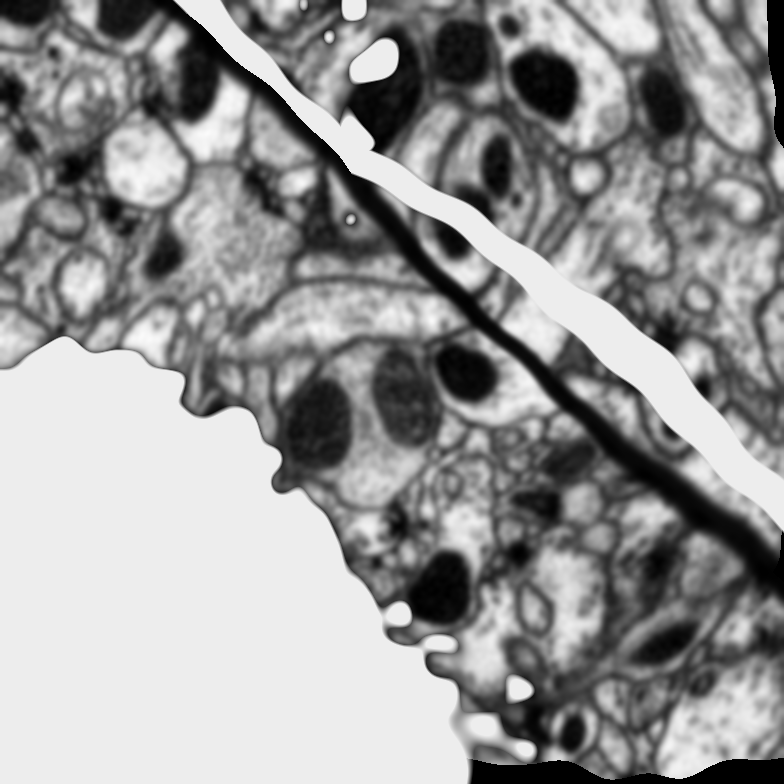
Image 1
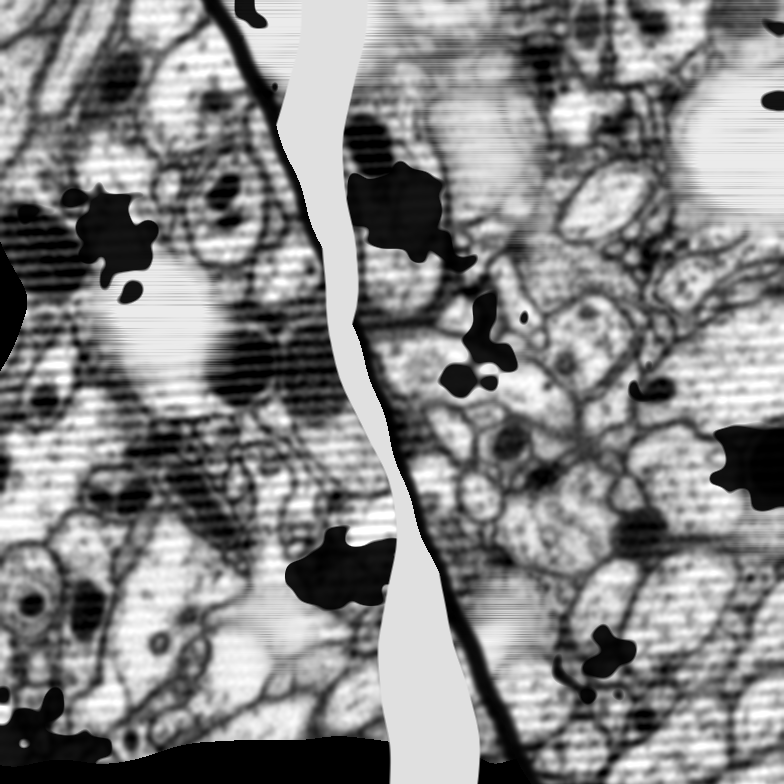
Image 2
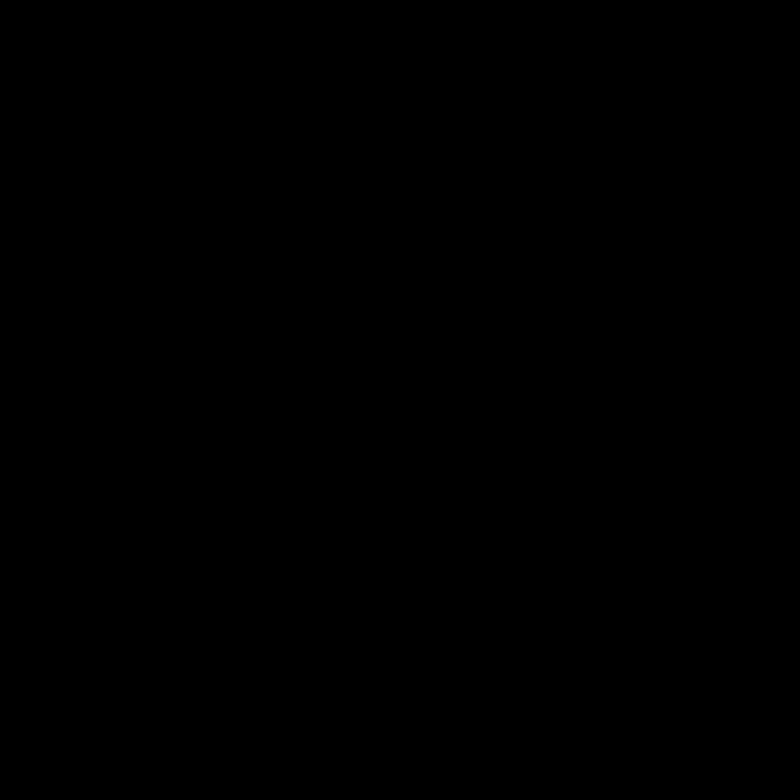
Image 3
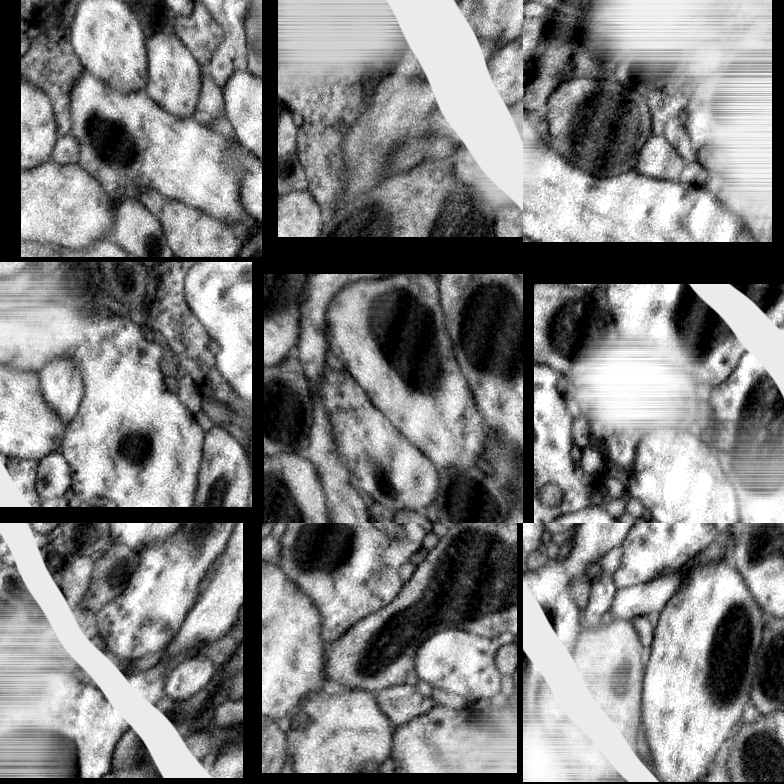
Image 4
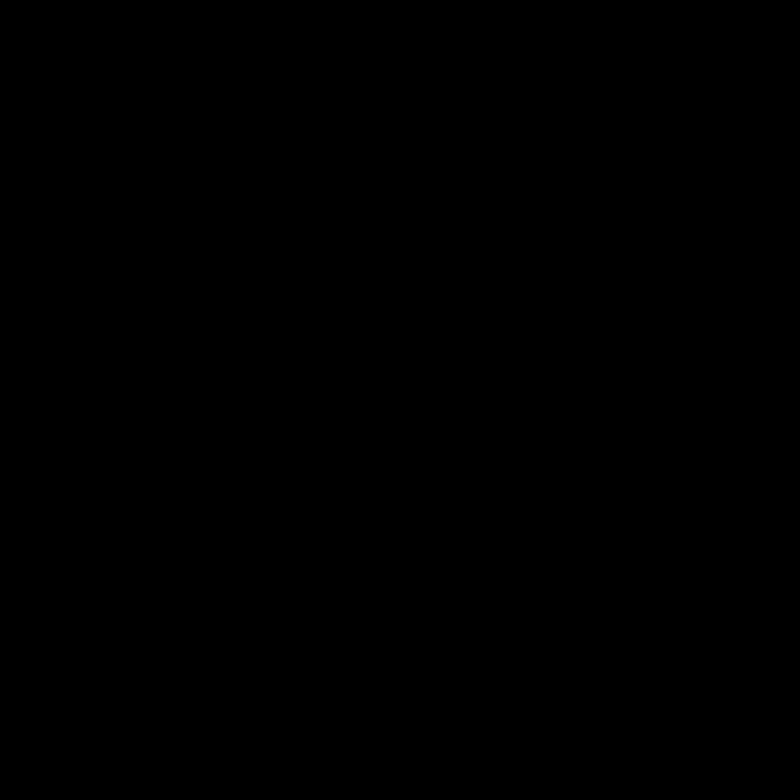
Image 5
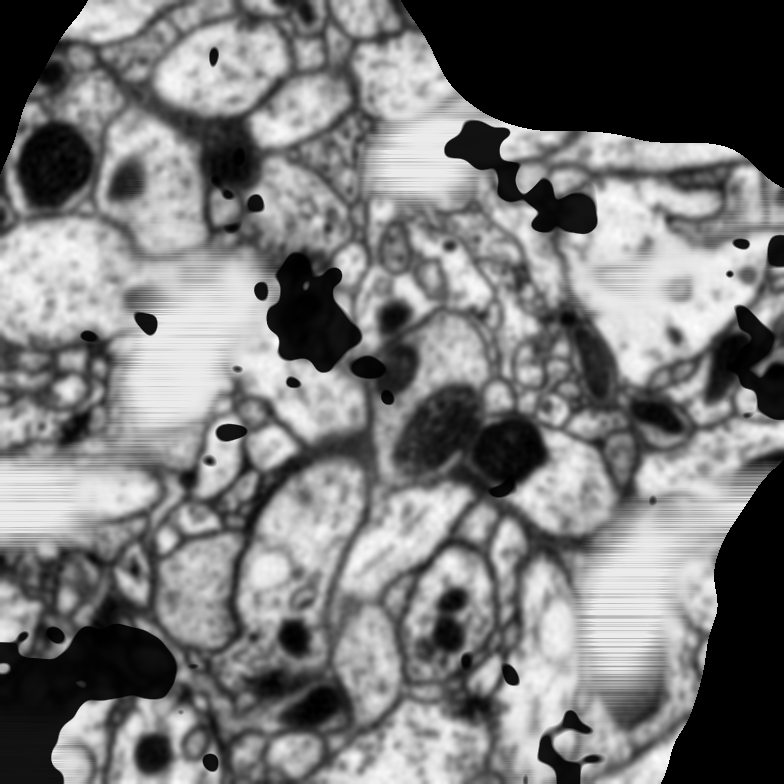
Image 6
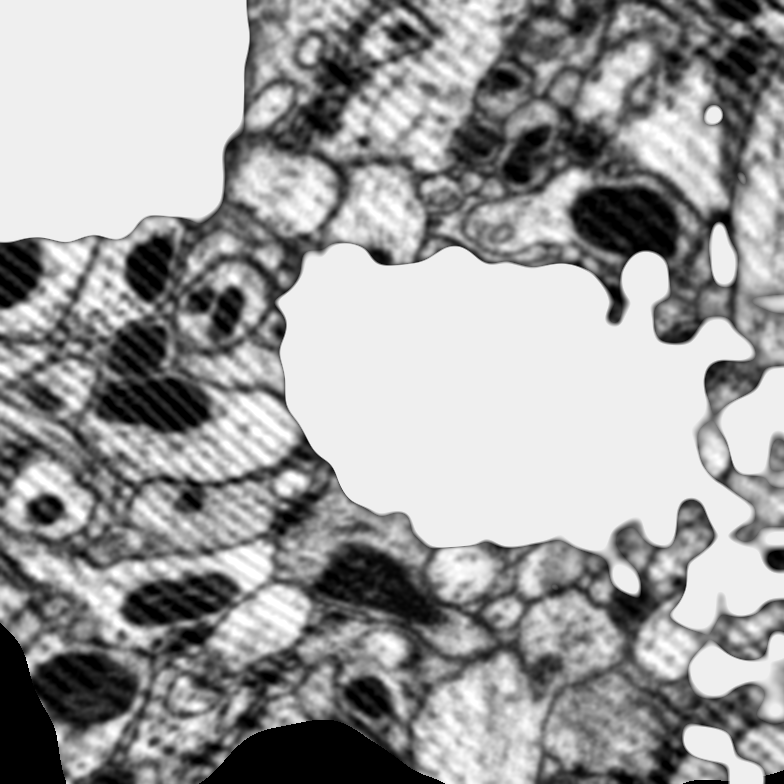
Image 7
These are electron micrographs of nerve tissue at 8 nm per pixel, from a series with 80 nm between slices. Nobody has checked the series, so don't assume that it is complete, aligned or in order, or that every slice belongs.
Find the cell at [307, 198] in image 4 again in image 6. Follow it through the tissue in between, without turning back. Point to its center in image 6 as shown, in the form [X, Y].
[349, 270]

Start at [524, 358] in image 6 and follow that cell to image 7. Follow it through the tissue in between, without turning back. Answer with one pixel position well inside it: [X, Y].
[633, 219]

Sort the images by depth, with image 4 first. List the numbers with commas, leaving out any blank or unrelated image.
4, 7, 1, 2, 6

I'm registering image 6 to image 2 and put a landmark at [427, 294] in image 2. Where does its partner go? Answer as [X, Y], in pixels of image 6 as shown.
[300, 488]

